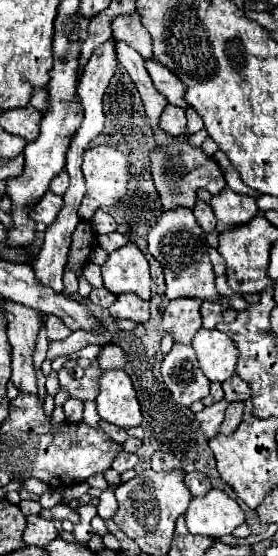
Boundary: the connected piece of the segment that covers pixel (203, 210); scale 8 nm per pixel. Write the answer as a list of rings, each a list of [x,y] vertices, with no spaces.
[[[197,200],[197,206],[195,206],[193,214],[195,214],[195,218],[197,218],[197,224],[199,224],[207,234],[213,232],[213,228],[217,226],[217,218],[213,216],[213,210],[211,210],[209,204],[205,204],[203,200]]]

